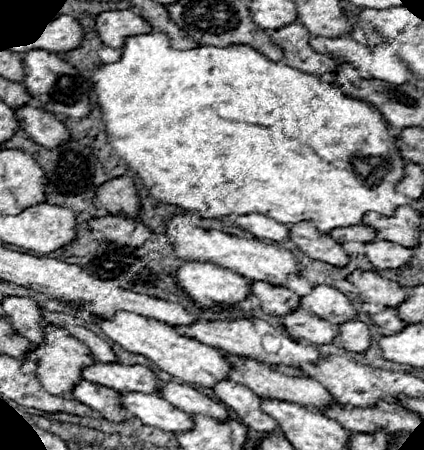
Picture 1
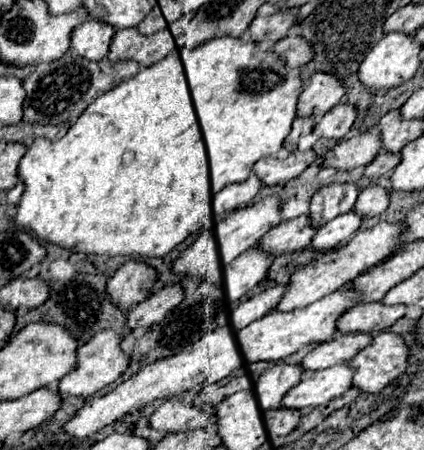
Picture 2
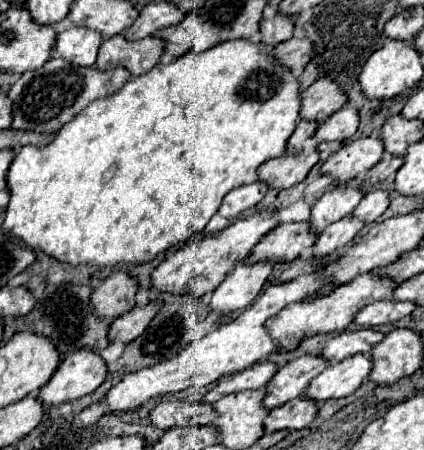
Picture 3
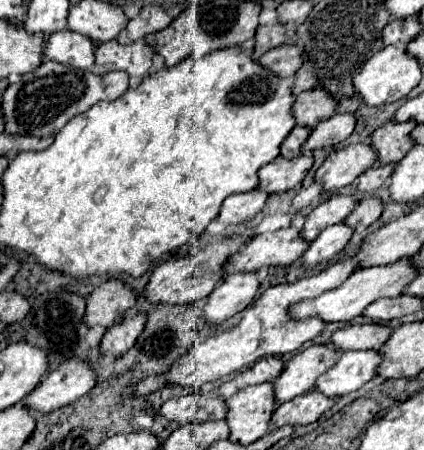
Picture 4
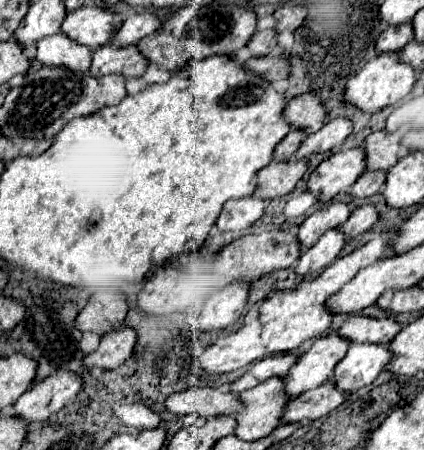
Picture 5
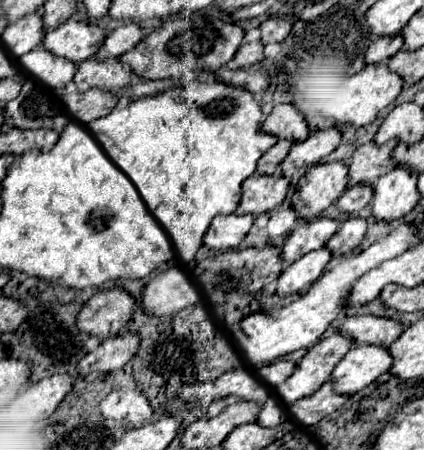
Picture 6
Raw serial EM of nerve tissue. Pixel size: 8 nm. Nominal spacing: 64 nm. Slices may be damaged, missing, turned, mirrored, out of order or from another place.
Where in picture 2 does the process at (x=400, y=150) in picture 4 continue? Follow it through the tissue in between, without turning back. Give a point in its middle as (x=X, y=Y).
(x=396, y=133)

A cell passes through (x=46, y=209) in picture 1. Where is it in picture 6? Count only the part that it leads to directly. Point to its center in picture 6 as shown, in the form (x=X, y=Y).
(x=38, y=402)

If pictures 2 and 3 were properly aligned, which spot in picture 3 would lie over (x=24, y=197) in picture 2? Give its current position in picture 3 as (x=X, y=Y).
(x=18, y=199)

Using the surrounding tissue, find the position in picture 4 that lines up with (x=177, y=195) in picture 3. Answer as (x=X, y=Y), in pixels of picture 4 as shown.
(x=177, y=195)

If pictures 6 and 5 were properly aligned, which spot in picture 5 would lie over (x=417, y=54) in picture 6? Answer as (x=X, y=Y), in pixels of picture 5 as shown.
(x=421, y=51)

